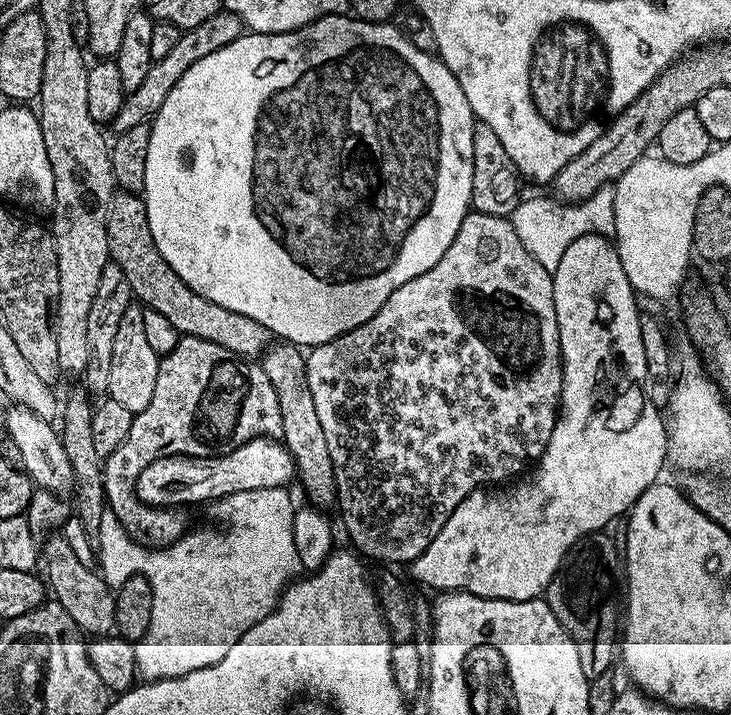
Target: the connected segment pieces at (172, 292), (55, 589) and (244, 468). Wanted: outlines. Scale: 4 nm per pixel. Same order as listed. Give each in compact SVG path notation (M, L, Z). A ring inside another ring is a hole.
M121 191L113 195L107 216L107 248L111 263L126 270L133 297L145 309L158 310L181 334L214 342L214 346L222 346L245 358L263 357L273 343L274 337L266 326L254 322L254 318L246 318L246 314L226 310L226 306L218 306L218 302L210 302L210 298L202 298L202 294L190 290L190 286L170 270L166 258L162 258L154 246L146 206L139 195Z
M53 535L48 542L45 548L43 545L42 560L43 563L44 560L48 563L46 584L51 595L62 606L62 610L70 614L73 625L81 633L89 632L88 636L92 638L107 637L116 627L116 597L113 589L108 587L95 567L82 566L81 560L77 559L64 535Z
M260 436L257 440L251 440L246 442L242 446L238 446L234 450L229 452L221 452L218 456L163 456L162 458L150 462L150 466L146 466L146 470L142 470L142 474L136 479L136 499L143 502L143 504L149 504L151 508L166 508L169 510L175 509L177 506L184 506L180 504L204 504L209 502L215 502L226 498L230 494L242 494L242 490L266 490L267 488L288 488L289 485L297 479L296 475L296 463L294 458L290 454L290 450L279 439L269 438L266 436Z

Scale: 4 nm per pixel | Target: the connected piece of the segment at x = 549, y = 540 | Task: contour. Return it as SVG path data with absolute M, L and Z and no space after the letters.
M583 236L570 242L566 254L562 254L562 262L558 262L558 270L552 273L554 286L554 310L558 318L558 334L560 335L560 358L564 361L564 385L560 391L560 410L556 425L550 434L550 442L540 455L538 463L531 469L532 476L525 475L507 486L482 487L471 492L446 518L446 526L438 530L434 542L426 546L424 553L417 560L411 561L412 576L420 584L428 588L437 588L437 593L469 592L475 596L485 596L491 600L534 600L547 589L548 583L560 569L560 563L583 536L607 529L611 520L625 515L636 503L641 494L652 484L661 479L660 471L668 460L668 429L661 409L654 406L648 397L648 375L646 374L646 353L642 351L642 330L640 329L641 309L636 309L638 294L630 286L630 278L626 278L626 270L622 270L622 258L618 258L615 243L606 236Z

